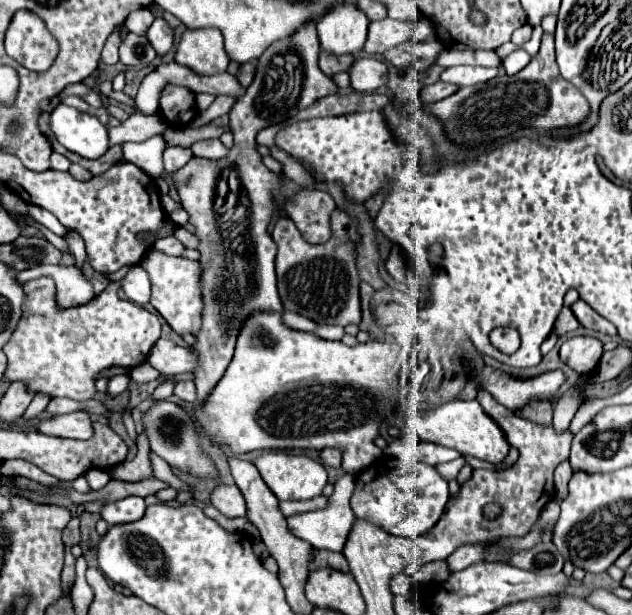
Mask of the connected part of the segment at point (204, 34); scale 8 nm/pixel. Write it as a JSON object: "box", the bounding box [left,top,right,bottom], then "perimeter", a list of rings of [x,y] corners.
{"box":[176,27,230,75],"perimeter":[[[216,27],[184,29],[176,47],[176,63],[186,65],[200,75],[224,73],[230,59],[224,51],[222,33]]]}

